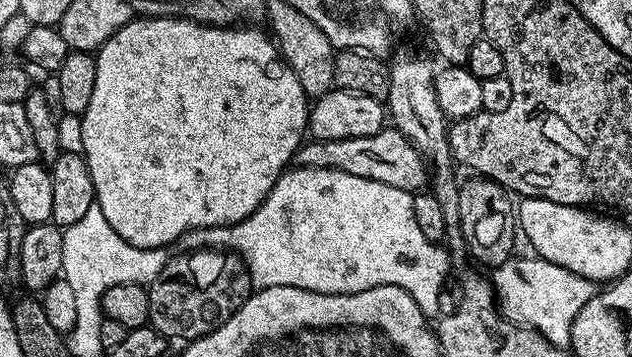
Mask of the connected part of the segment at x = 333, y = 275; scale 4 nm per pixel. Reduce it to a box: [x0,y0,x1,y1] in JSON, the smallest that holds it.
[186,166,450,317]

